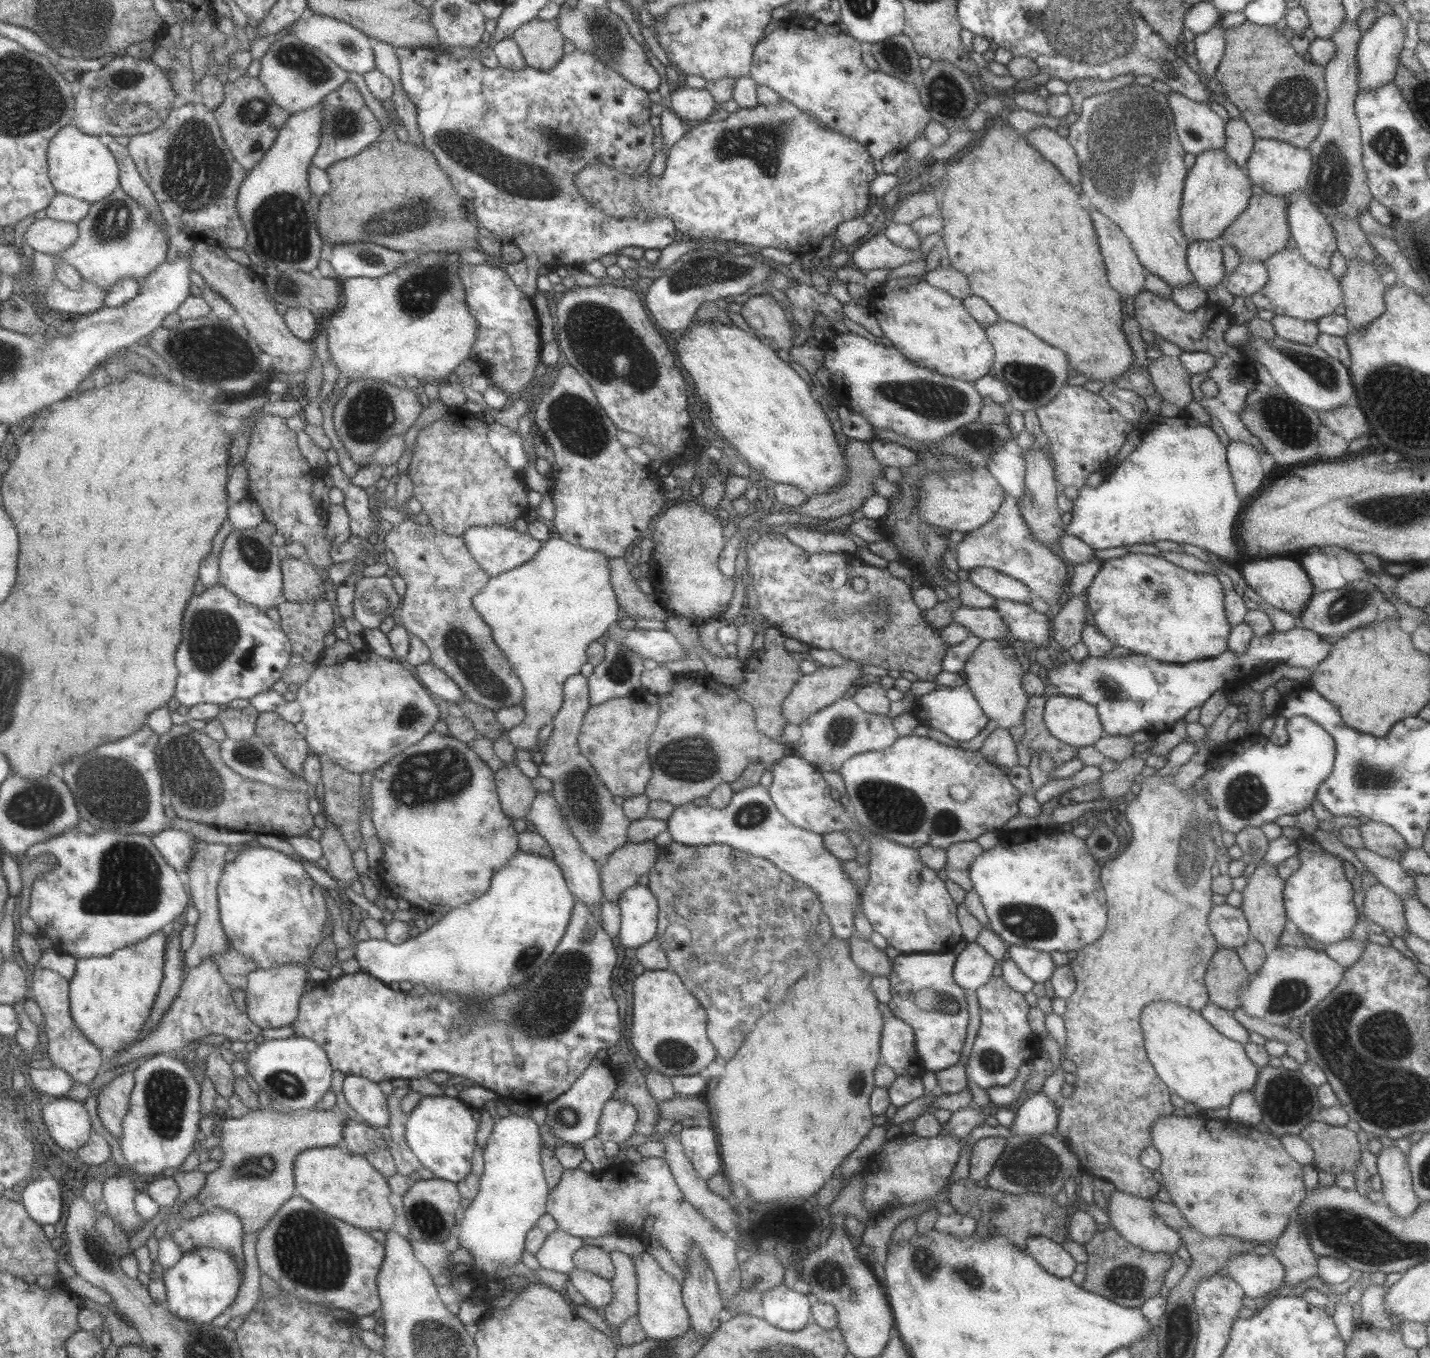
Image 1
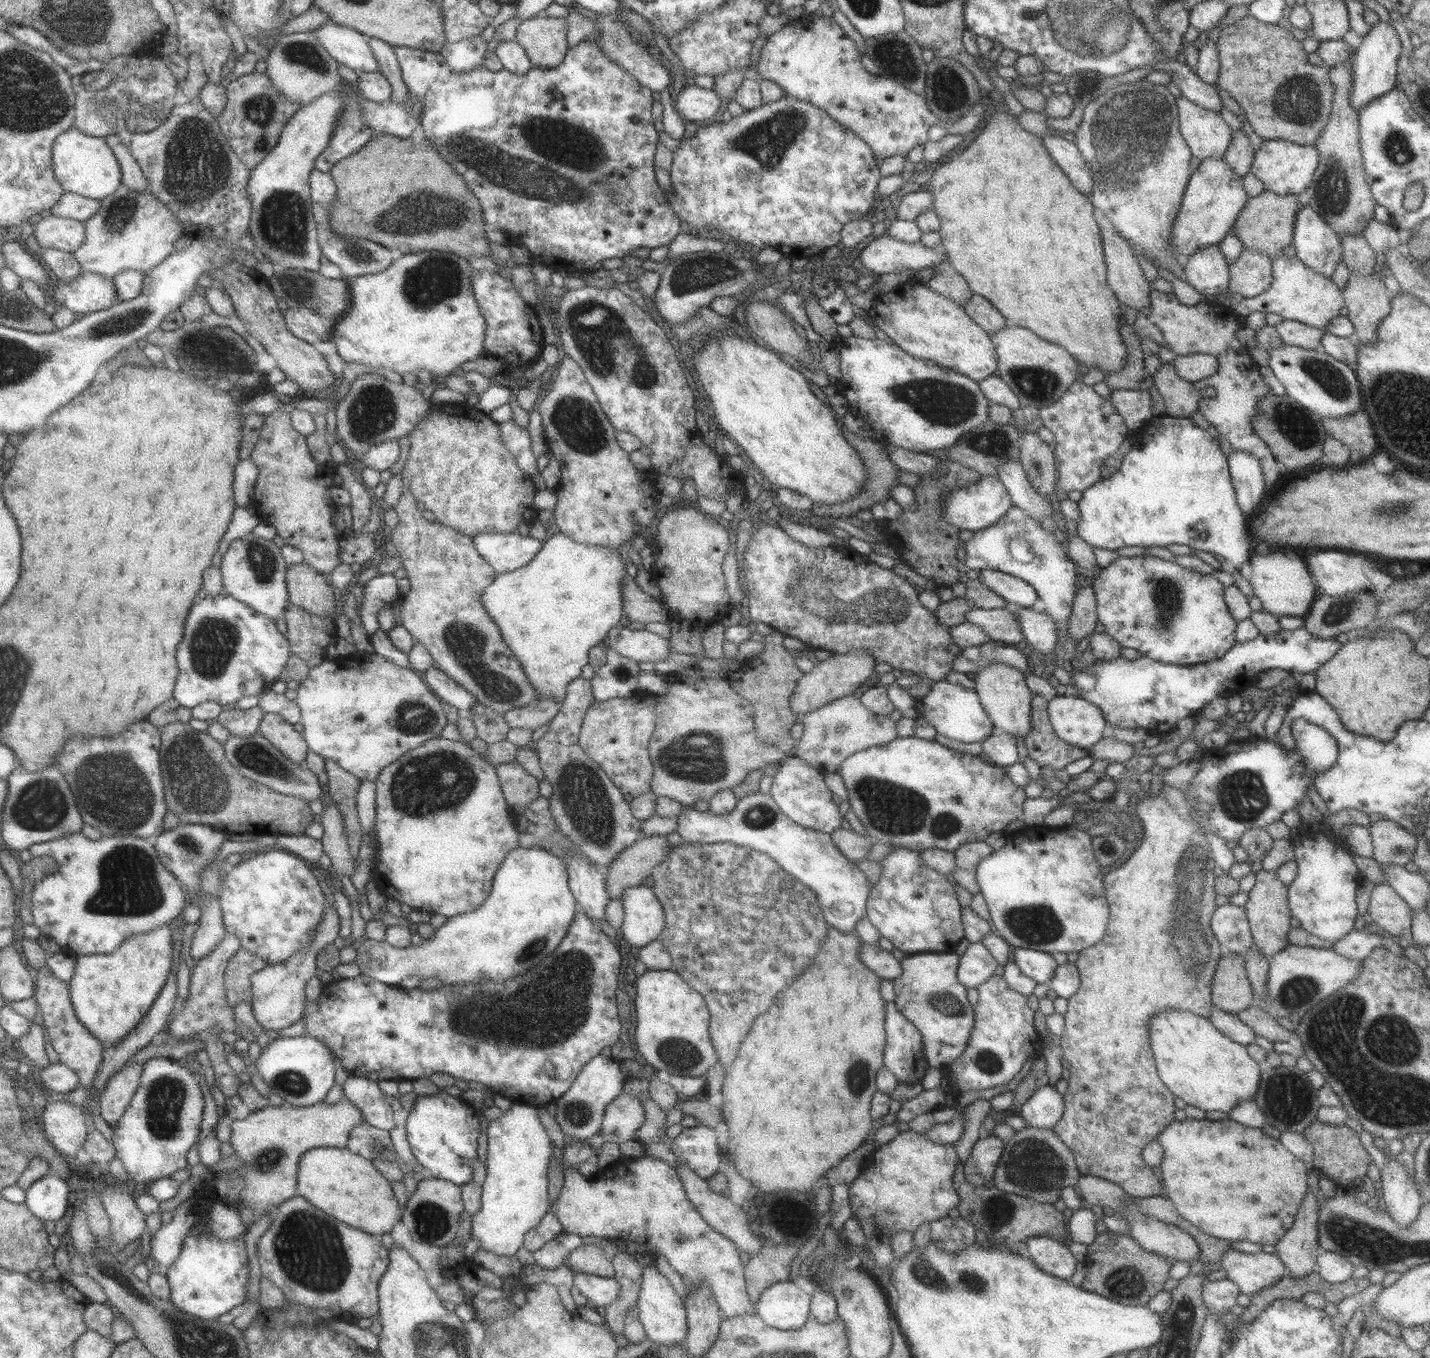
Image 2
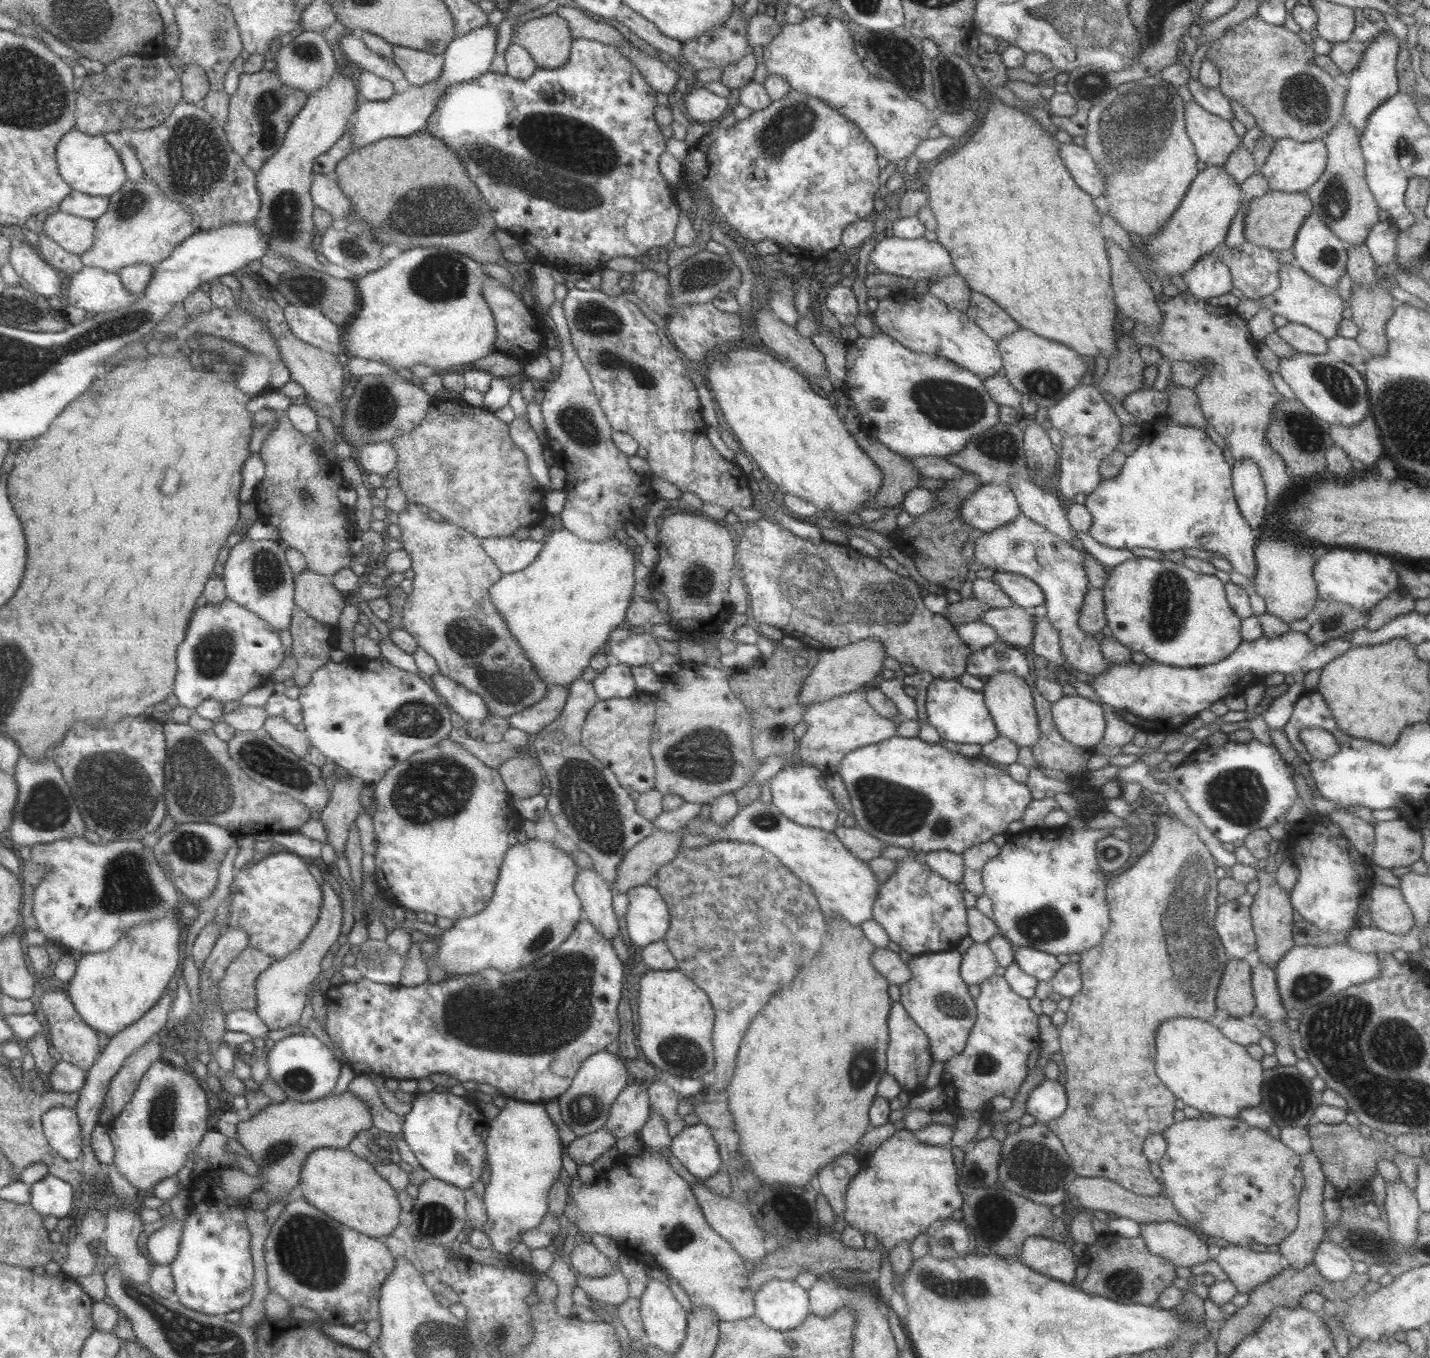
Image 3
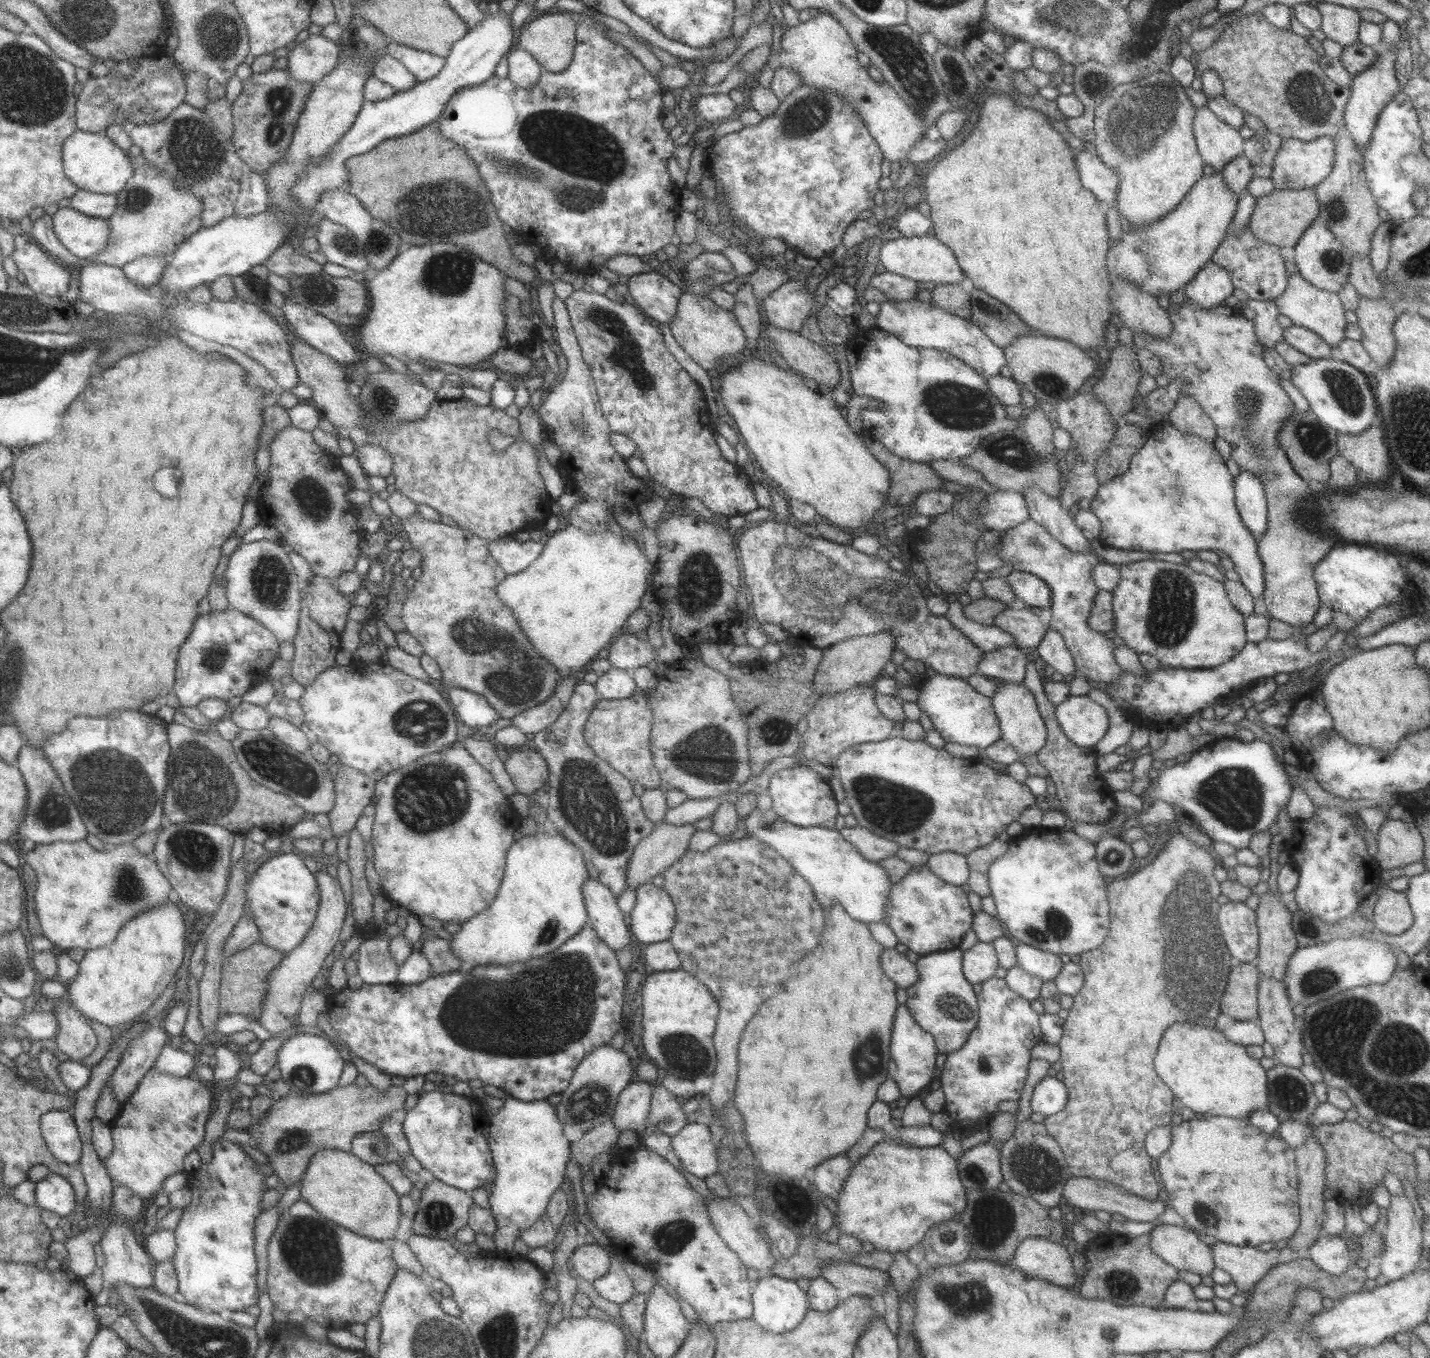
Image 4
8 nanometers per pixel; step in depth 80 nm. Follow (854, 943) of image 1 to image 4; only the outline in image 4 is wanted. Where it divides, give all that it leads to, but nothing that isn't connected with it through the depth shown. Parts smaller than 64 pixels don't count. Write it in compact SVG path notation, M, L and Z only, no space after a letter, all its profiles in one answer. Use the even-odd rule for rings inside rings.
M895 948L884 949L879 957L882 970L898 987L908 988L918 978L916 965Z

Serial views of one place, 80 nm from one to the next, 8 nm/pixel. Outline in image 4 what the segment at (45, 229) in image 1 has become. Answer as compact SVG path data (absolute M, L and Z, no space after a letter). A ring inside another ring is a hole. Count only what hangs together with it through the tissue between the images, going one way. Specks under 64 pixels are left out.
M70 206L59 210L54 219L59 237L85 261L109 245L113 230L108 219L88 216Z

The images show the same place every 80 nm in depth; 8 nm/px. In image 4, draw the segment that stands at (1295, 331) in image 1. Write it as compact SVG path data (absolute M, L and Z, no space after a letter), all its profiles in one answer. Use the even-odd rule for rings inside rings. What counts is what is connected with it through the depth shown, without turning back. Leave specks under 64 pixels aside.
M1292 325L1283 329L1283 339L1310 358L1333 358L1329 344L1308 327Z

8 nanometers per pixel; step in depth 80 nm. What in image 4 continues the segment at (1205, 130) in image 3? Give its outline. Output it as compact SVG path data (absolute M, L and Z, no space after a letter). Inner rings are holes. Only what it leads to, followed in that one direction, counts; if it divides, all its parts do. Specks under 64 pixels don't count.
M1196 108L1192 132L1198 153L1216 171L1244 153L1245 140L1239 130L1216 117L1208 108Z

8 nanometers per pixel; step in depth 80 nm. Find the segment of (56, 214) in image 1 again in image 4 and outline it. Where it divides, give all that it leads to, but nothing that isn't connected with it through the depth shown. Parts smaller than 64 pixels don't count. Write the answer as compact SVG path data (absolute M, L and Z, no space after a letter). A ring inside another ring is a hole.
M80 189L77 195L72 197L70 207L92 217L110 219L118 210L119 195L90 192Z

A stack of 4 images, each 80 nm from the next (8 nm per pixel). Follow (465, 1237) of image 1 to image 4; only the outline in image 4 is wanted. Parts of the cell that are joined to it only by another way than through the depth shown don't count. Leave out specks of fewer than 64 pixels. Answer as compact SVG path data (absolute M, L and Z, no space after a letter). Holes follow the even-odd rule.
M506 1098L504 1106L491 1117L489 1128L488 1142L496 1169L489 1209L498 1228L492 1238L496 1250L511 1254L516 1238L547 1212L550 1197L566 1180L566 1163L572 1160L571 1142L564 1135L556 1108L548 1100L522 1102Z

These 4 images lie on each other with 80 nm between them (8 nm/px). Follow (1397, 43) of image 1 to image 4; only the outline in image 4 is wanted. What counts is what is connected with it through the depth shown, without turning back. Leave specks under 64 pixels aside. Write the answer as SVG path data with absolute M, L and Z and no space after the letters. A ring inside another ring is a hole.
M1382 45L1377 49L1377 59L1364 69L1364 72L1360 72L1357 76L1354 75L1352 80L1352 88L1350 99L1348 100L1345 110L1345 127L1351 134L1352 140L1356 142L1358 148L1364 150L1372 138L1372 133L1380 116L1380 112L1391 102L1394 97L1401 93L1401 87L1395 72L1395 60L1397 57L1397 51L1390 49L1386 45Z

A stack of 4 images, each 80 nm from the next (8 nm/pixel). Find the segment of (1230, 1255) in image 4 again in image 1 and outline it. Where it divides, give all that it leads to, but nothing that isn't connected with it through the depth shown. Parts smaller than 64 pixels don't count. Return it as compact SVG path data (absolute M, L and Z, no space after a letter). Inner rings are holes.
M1235 1254L1227 1266L1229 1277L1243 1288L1245 1296L1257 1300L1262 1309L1267 1305L1267 1296L1285 1282L1285 1268L1274 1254Z

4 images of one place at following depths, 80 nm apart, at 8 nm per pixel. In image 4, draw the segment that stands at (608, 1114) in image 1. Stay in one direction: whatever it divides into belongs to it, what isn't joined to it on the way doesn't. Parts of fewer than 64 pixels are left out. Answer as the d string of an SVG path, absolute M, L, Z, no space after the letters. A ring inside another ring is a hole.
M631 1082L617 1098L618 1104L611 1121L619 1132L639 1130L651 1110L653 1083Z

